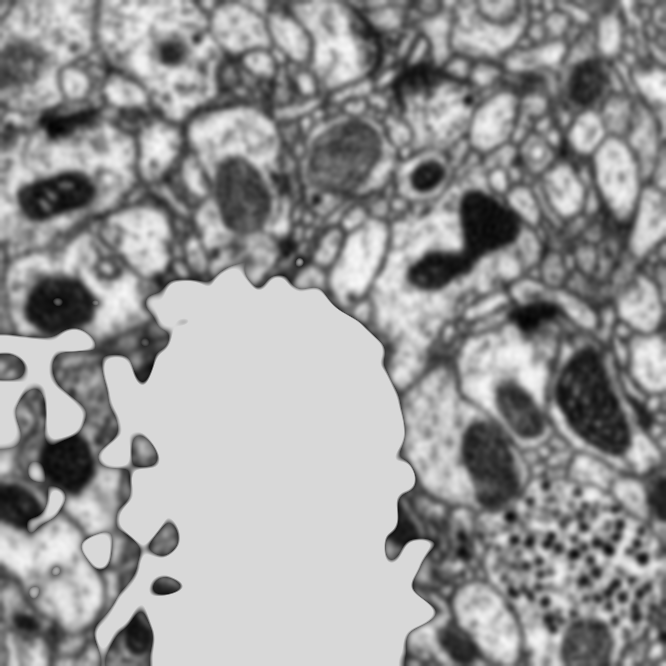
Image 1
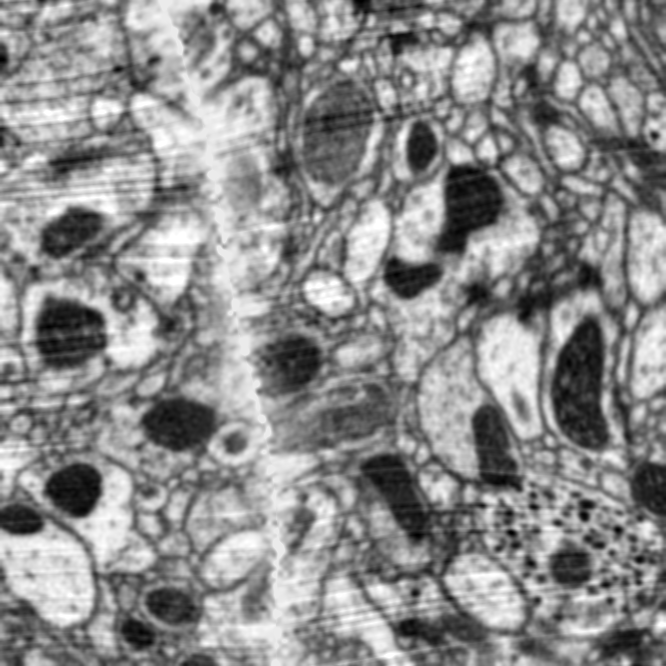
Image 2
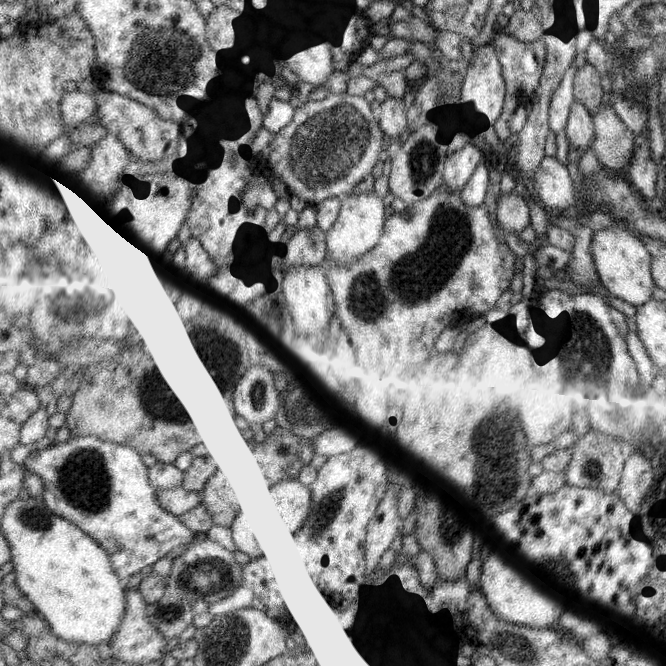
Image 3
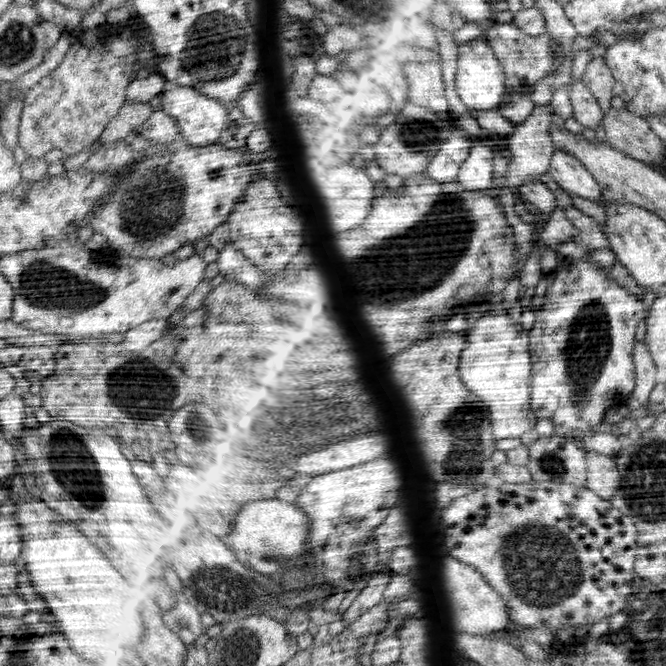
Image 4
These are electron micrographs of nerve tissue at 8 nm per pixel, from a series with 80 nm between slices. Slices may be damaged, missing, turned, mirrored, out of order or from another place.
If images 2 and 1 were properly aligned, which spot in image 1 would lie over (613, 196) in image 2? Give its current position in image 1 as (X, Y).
(605, 248)

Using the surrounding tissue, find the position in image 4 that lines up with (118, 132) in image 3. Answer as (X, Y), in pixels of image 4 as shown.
(171, 118)

